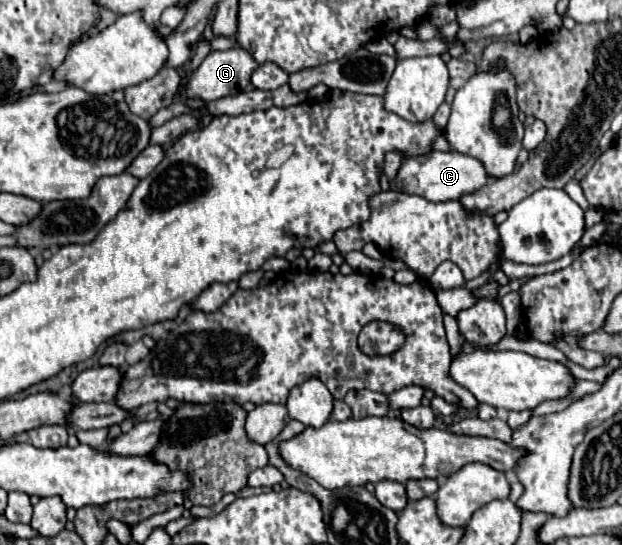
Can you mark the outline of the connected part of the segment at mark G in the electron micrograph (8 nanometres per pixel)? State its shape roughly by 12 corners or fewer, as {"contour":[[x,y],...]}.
{"contour":[[242,48],[212,50],[180,74],[180,98],[238,94],[260,64]]}

